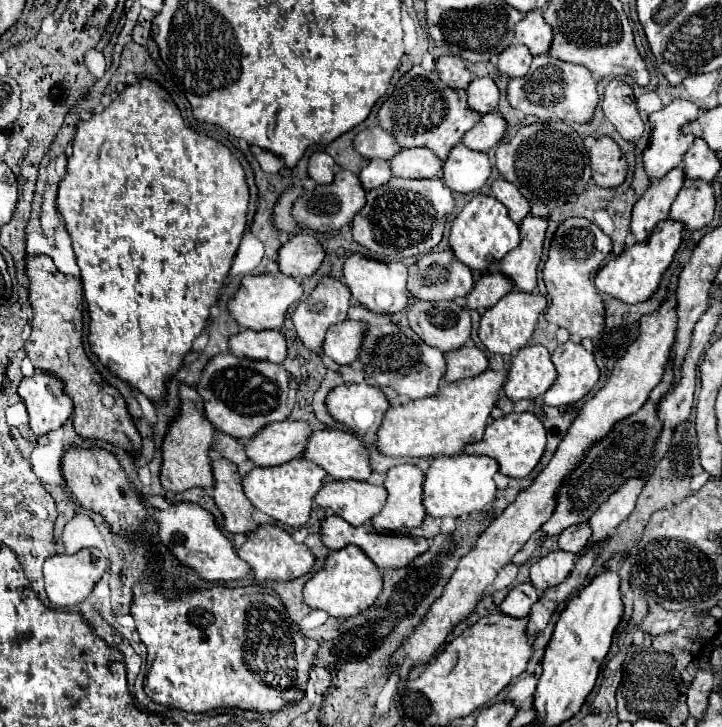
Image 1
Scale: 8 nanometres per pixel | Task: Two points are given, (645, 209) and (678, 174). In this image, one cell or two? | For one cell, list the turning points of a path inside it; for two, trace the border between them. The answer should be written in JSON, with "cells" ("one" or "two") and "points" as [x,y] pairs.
{"cells":"one","points":[[659,196]]}

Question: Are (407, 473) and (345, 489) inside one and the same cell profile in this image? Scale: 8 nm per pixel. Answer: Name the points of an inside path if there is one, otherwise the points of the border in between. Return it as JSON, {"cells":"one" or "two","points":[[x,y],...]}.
{"cells":"two","points":[[371,523],[372,518],[381,512],[387,500],[387,490],[382,484]]}

